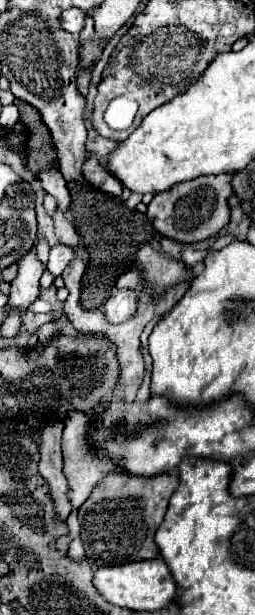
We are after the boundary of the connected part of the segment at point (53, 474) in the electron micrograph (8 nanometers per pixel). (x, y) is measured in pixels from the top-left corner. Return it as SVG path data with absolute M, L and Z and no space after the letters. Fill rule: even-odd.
M45 422L41 426L41 442L39 442L39 472L47 480L51 496L55 500L55 508L61 520L67 520L71 512L71 504L67 498L67 480L63 474L63 452L61 452L61 432L63 422Z

